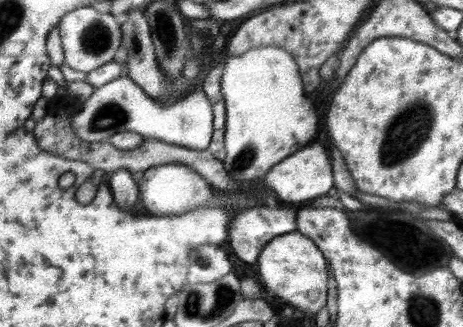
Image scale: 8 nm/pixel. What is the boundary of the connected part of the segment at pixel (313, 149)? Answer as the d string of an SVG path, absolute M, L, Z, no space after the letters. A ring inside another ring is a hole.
M314 141L285 157L270 172L263 177L264 185L272 193L276 193L282 201L288 203L302 203L314 197L324 196L332 187L335 187L332 170L332 161L325 141Z

